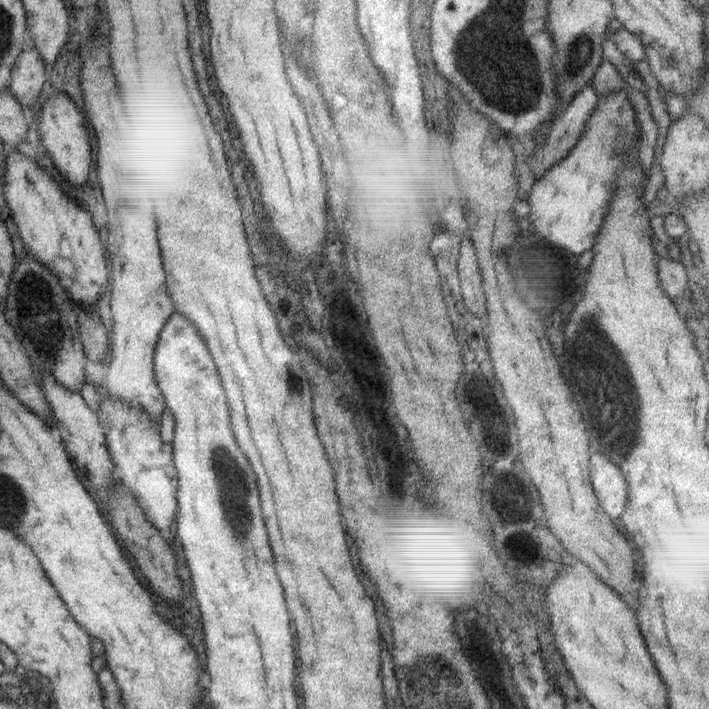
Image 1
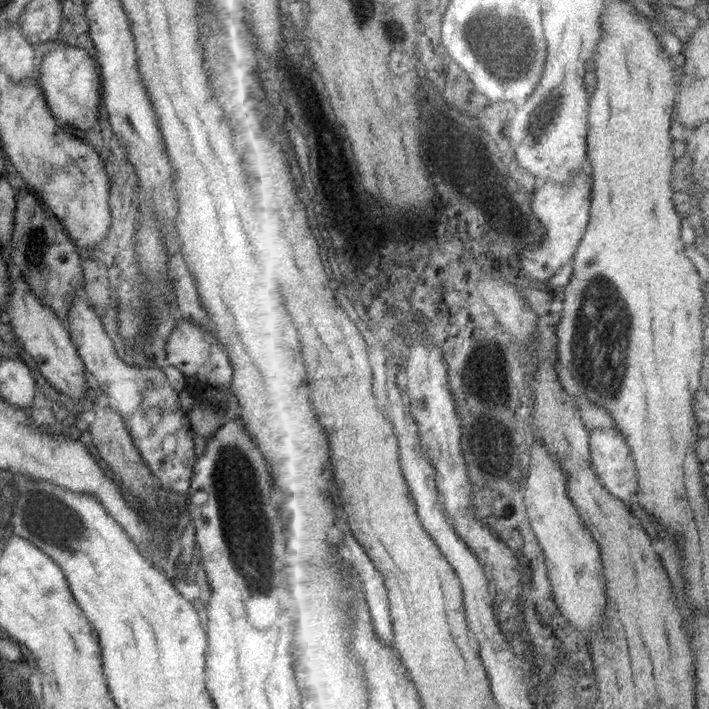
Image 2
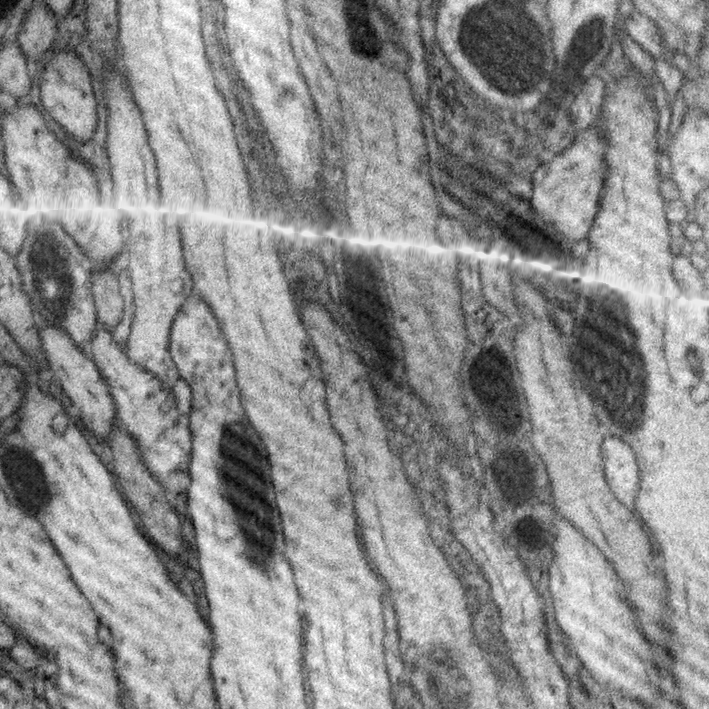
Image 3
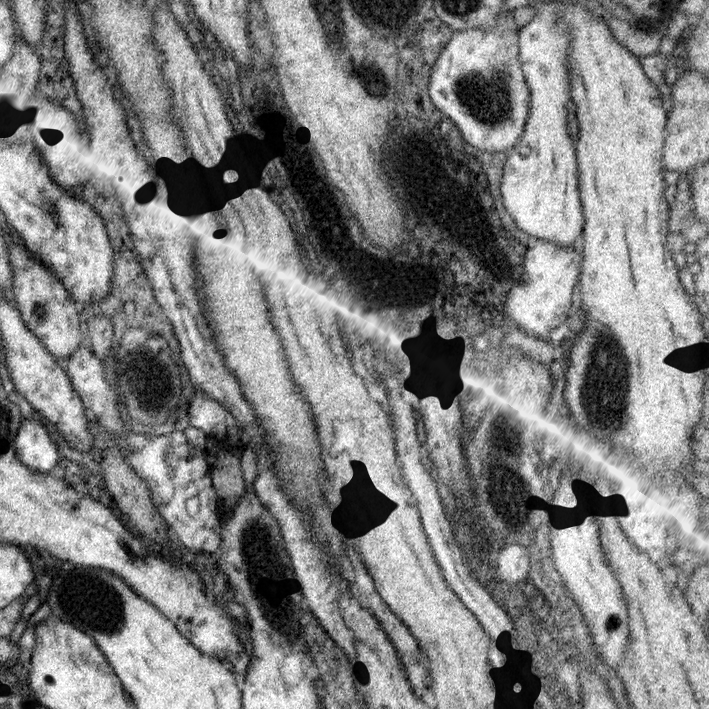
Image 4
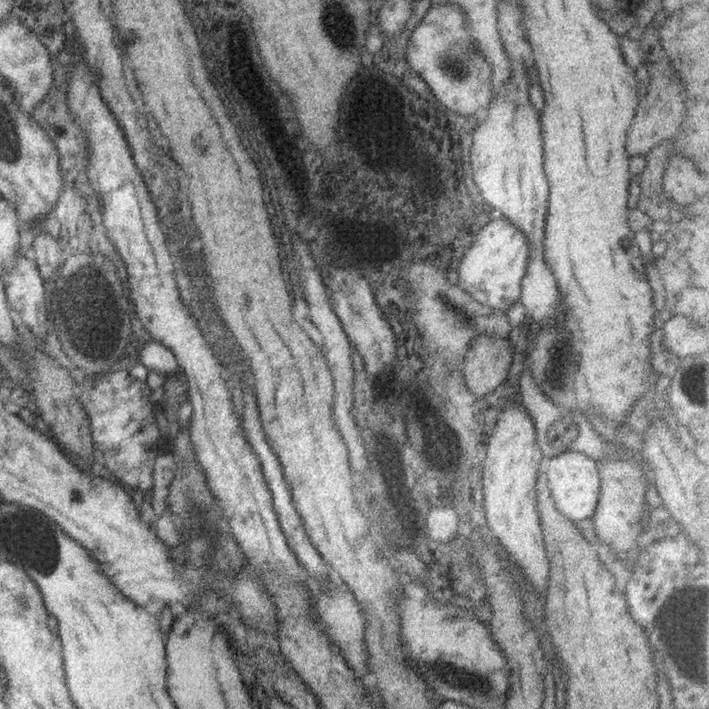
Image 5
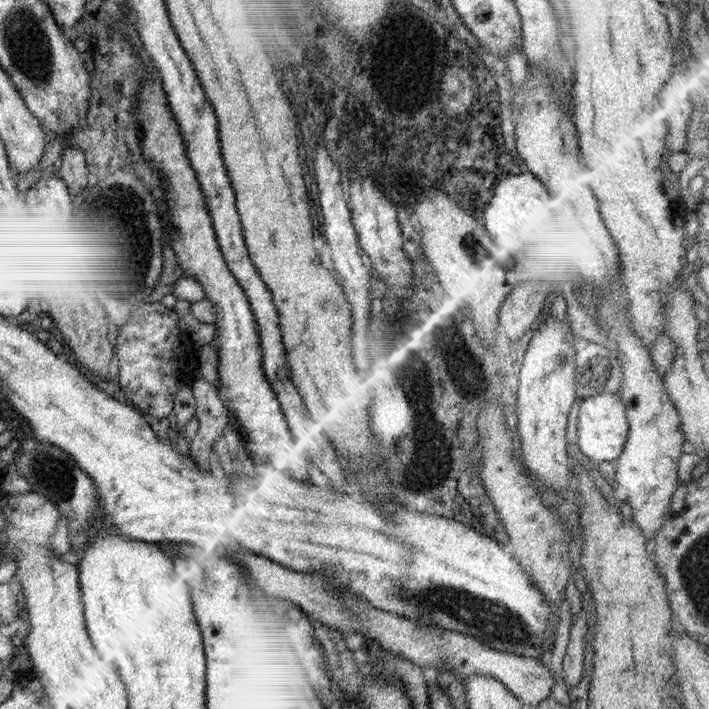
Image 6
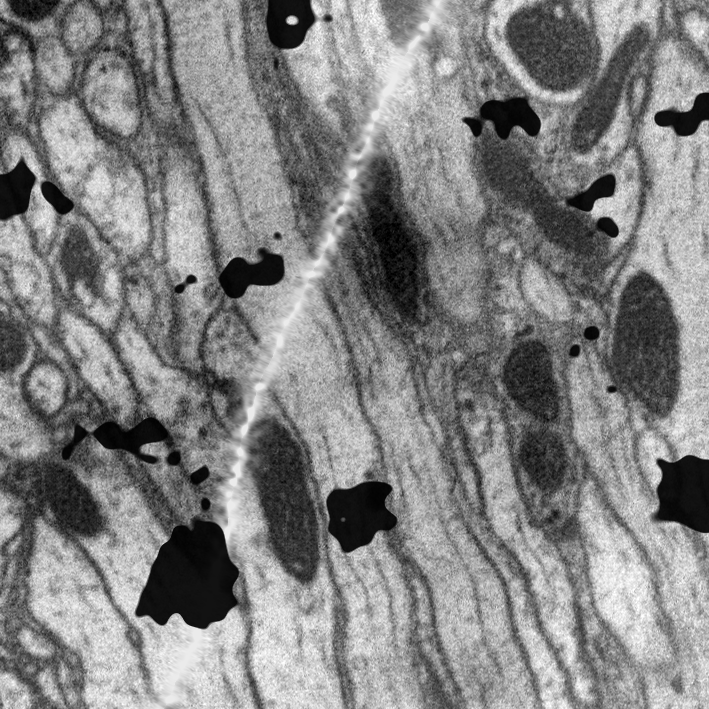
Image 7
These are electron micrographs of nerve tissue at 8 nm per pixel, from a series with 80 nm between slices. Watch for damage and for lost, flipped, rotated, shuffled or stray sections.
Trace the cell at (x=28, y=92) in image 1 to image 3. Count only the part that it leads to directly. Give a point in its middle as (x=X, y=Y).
(x=39, y=28)

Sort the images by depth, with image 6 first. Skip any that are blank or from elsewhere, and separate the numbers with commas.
6, 5, 4, 2, 7, 3, 1

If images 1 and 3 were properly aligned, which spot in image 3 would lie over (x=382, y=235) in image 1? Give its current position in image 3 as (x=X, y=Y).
(x=386, y=214)

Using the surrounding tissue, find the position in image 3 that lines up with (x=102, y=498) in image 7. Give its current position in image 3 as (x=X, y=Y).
(x=70, y=492)

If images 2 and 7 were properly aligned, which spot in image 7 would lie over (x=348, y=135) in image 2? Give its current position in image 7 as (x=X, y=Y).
(x=391, y=139)

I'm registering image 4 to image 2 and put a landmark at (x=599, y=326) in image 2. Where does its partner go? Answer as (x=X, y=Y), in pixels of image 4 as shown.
(x=603, y=371)

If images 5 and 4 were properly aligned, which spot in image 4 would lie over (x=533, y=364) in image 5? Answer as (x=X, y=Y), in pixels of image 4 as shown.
(x=578, y=393)

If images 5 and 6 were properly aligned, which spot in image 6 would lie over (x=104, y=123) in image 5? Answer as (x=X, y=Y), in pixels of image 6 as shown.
(x=141, y=55)

